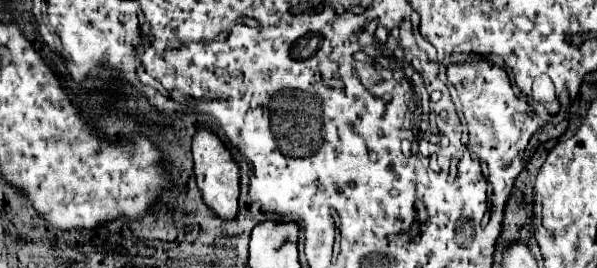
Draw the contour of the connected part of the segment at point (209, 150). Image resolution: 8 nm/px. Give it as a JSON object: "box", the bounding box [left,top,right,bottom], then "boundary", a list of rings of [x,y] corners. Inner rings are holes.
{"box":[192,127,240,219],"boundary":[[[200,127],[196,131],[192,139],[192,153],[194,153],[194,173],[196,173],[196,181],[202,191],[204,203],[224,219],[236,217],[238,195],[240,195],[240,167],[234,161],[232,153],[226,149],[226,145],[210,127]]]}

